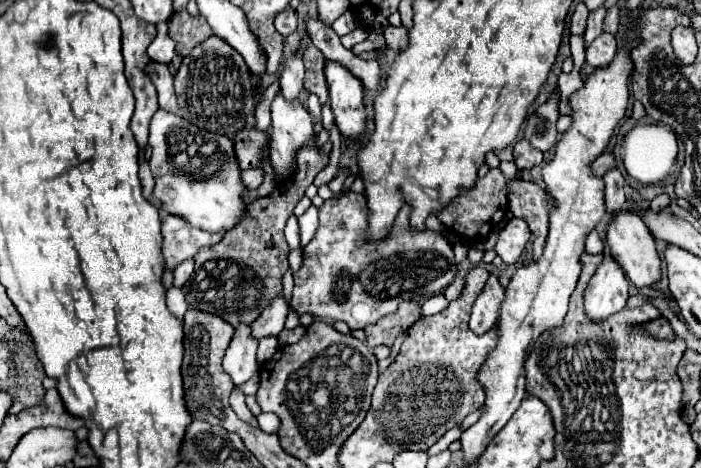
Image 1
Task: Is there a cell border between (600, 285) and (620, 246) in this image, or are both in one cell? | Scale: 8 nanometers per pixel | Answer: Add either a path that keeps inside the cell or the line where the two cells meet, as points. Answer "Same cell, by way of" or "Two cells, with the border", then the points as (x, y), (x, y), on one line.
Two cells, with the border (605, 240), (608, 242), (608, 247), (611, 251), (612, 257), (619, 263), (619, 266), (621, 266), (623, 272), (626, 274), (626, 277), (629, 281)

